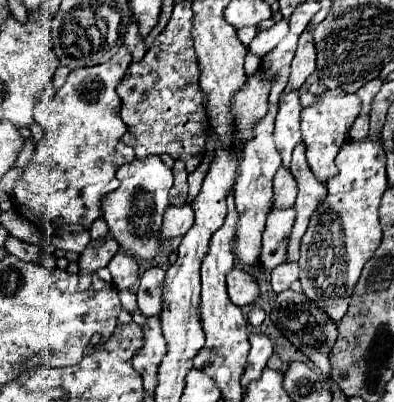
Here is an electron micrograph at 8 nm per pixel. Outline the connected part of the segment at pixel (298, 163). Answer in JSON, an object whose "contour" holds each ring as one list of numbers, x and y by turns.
{"contour":[[299,142,293,150,293,160,291,160,291,172,297,180,299,186,299,194,297,194,297,202,295,202,295,210,297,210,297,220,289,238,289,250,287,250,287,262,297,262,299,260,299,248,301,248,301,238,307,230,309,224,309,216,313,214,313,210,317,208,317,204,327,196,327,188,323,182,319,182,305,158,305,146]]}

